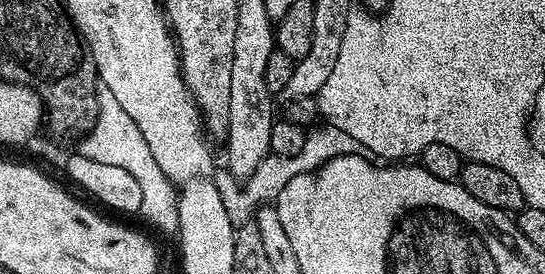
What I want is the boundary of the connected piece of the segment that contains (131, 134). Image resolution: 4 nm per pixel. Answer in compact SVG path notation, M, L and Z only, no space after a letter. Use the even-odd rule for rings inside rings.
M108 93L102 94L99 99L99 110L97 119L93 126L84 132L79 152L83 157L92 159L100 164L117 165L122 169L127 169L135 180L138 181L137 193L139 196L140 214L145 214L145 219L149 223L154 223L161 231L173 231L177 225L177 191L174 183L159 169L155 163L155 157L151 155L151 149L147 146L147 141L143 141L143 133L123 113L119 101L111 97Z

